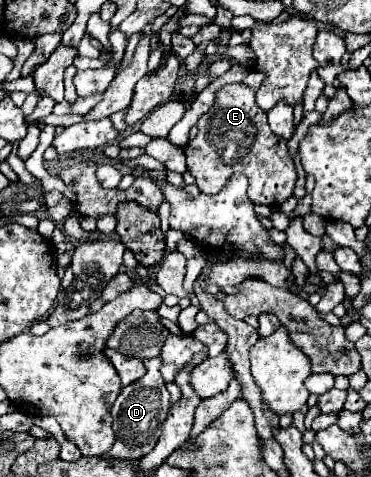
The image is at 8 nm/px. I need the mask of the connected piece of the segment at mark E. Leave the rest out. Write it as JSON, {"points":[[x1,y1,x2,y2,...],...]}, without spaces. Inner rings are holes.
{"points":[[232,83,218,89,214,105,198,119,198,135,188,141,184,153,188,159,188,171,196,177,201,193,219,193,230,175,238,171,248,177,248,195,256,205,278,207,292,195,298,175,286,141,270,131,266,113,256,105,254,95,256,91,244,83]]}

